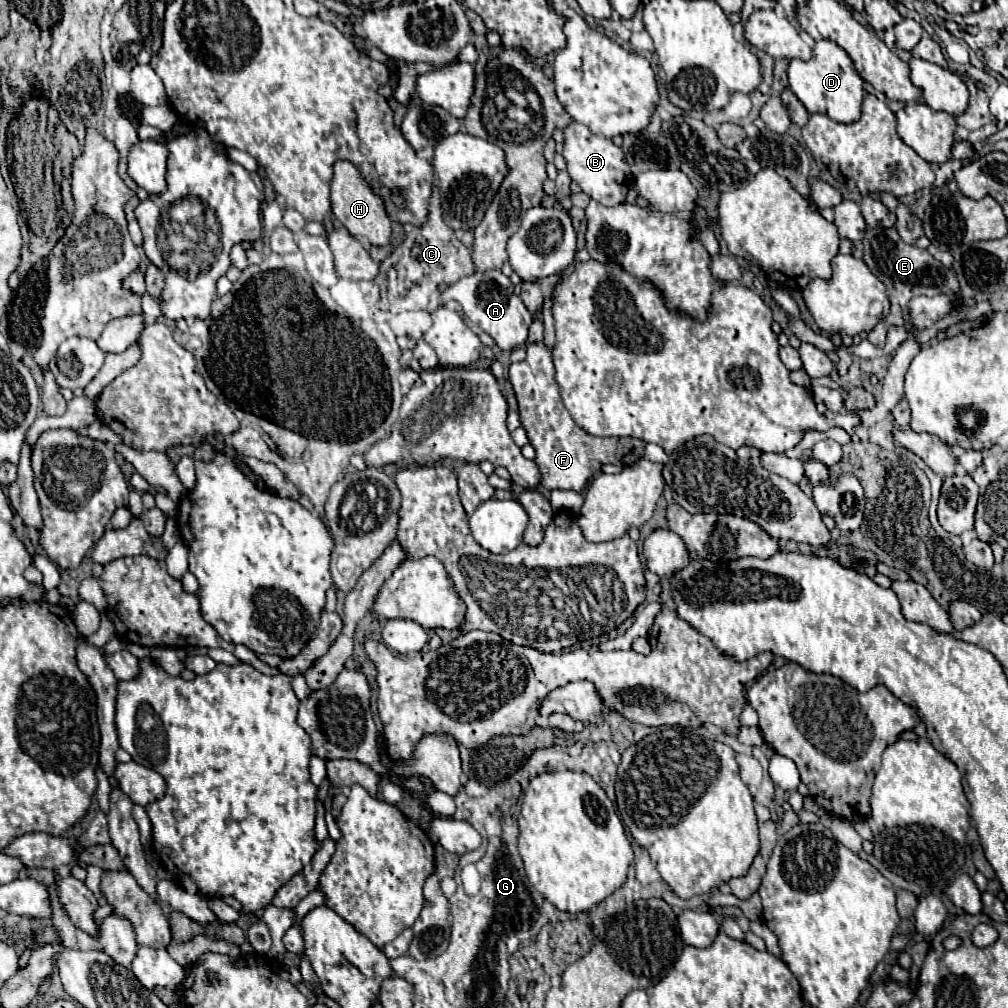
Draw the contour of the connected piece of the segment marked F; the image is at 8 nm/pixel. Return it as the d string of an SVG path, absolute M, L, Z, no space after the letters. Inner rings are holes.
M543 341L527 345L527 357L521 363L513 363L509 367L509 381L513 385L521 427L527 431L529 443L537 451L535 463L541 473L541 485L549 491L553 489L571 489L583 491L593 477L595 471L601 469L603 463L627 465L629 461L641 459L645 443L631 437L593 437L575 425L569 411L565 409L559 387L555 381L555 367L551 361L551 351Z

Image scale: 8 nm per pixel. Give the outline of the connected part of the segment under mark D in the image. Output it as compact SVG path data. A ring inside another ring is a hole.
M821 39L813 49L809 61L791 59L789 61L789 87L799 97L809 113L823 113L837 123L855 123L861 117L861 101L865 95L863 79L855 71L851 57L833 41Z

